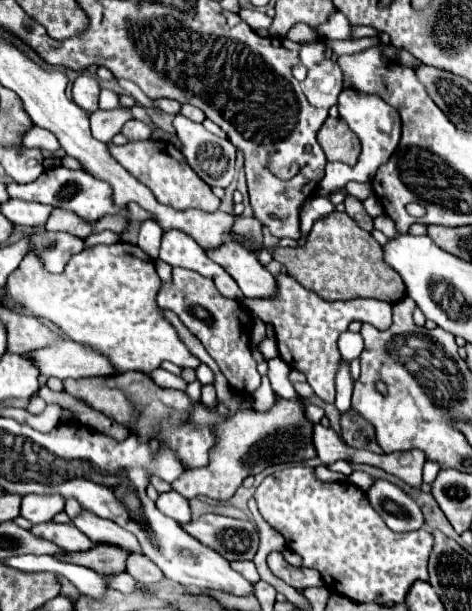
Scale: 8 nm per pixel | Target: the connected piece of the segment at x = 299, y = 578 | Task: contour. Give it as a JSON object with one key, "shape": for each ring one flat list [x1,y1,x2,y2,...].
{"shape":[[272,552,268,556,268,566,280,580,284,580,286,584,290,584,296,590,304,590,308,586,322,586,322,578,320,578,320,574,316,574,316,570,294,568,284,560,284,556,280,552]]}

